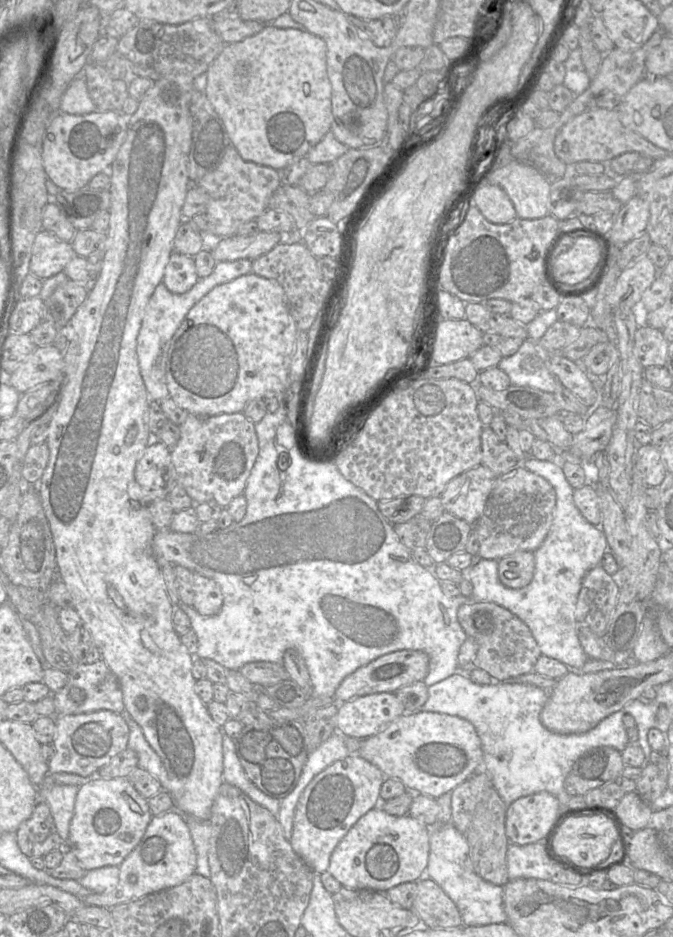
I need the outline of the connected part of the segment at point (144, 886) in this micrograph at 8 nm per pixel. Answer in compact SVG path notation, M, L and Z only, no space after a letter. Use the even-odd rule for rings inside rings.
M176 809L152 816L144 836L119 865L119 870L118 884L113 889L88 894L83 898L84 904L111 909L118 904L173 888L195 874L196 850L186 816Z

